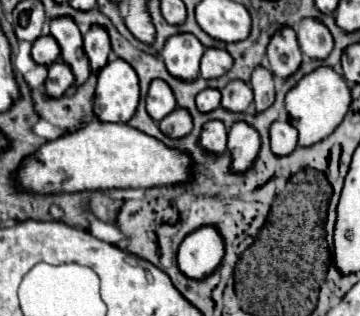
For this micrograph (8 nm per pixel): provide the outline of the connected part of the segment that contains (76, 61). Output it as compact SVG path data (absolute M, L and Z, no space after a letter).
M54 18L50 20L50 30L60 44L62 50L60 58L66 64L70 64L76 76L76 86L80 86L82 82L86 82L92 70L90 70L90 60L82 50L82 34L78 30L78 24L74 22L74 18Z

